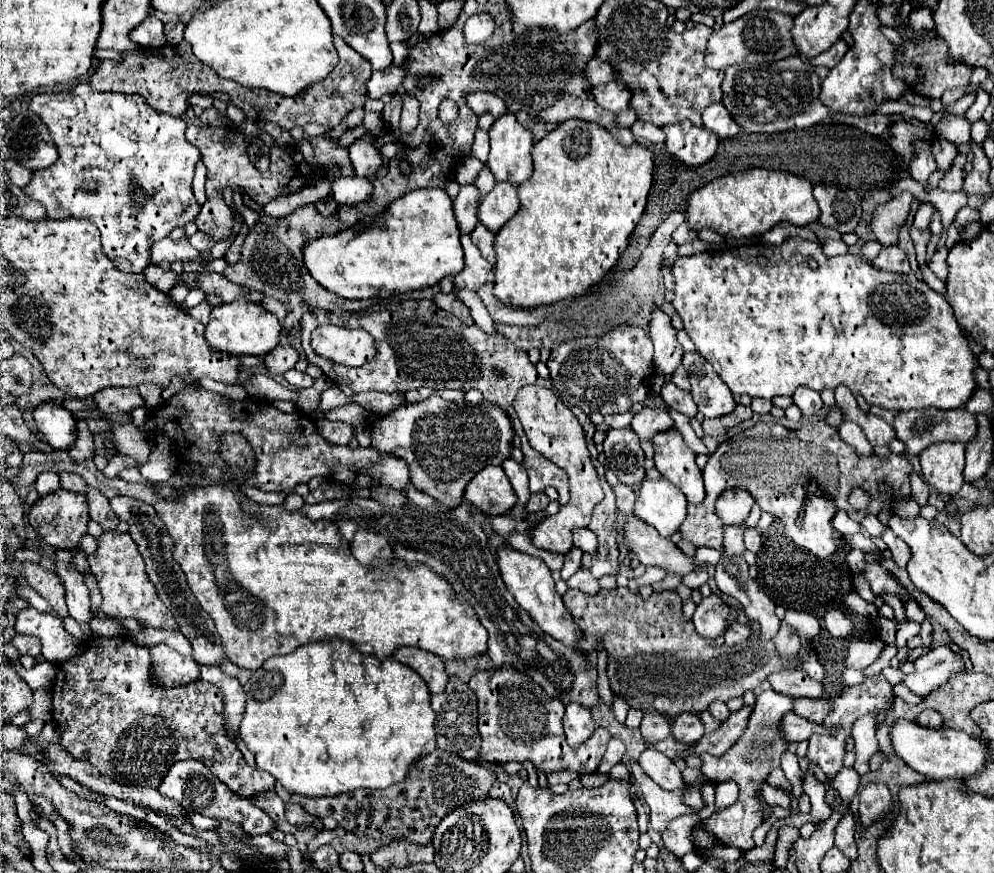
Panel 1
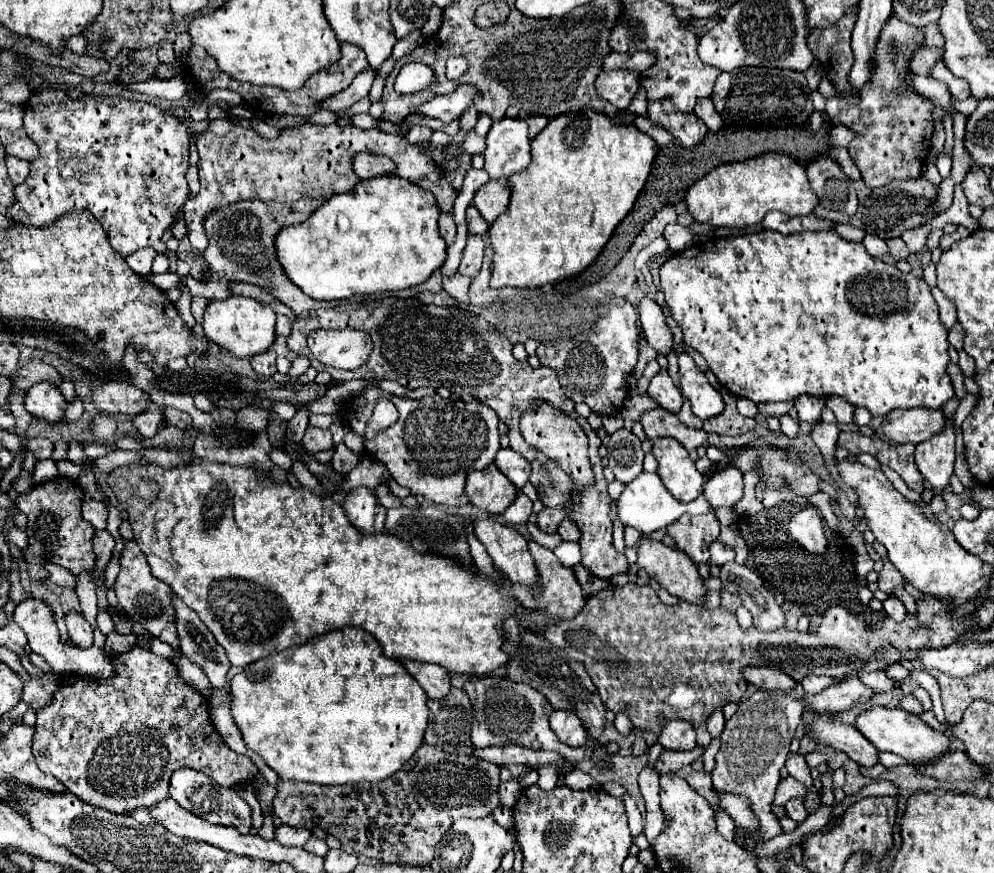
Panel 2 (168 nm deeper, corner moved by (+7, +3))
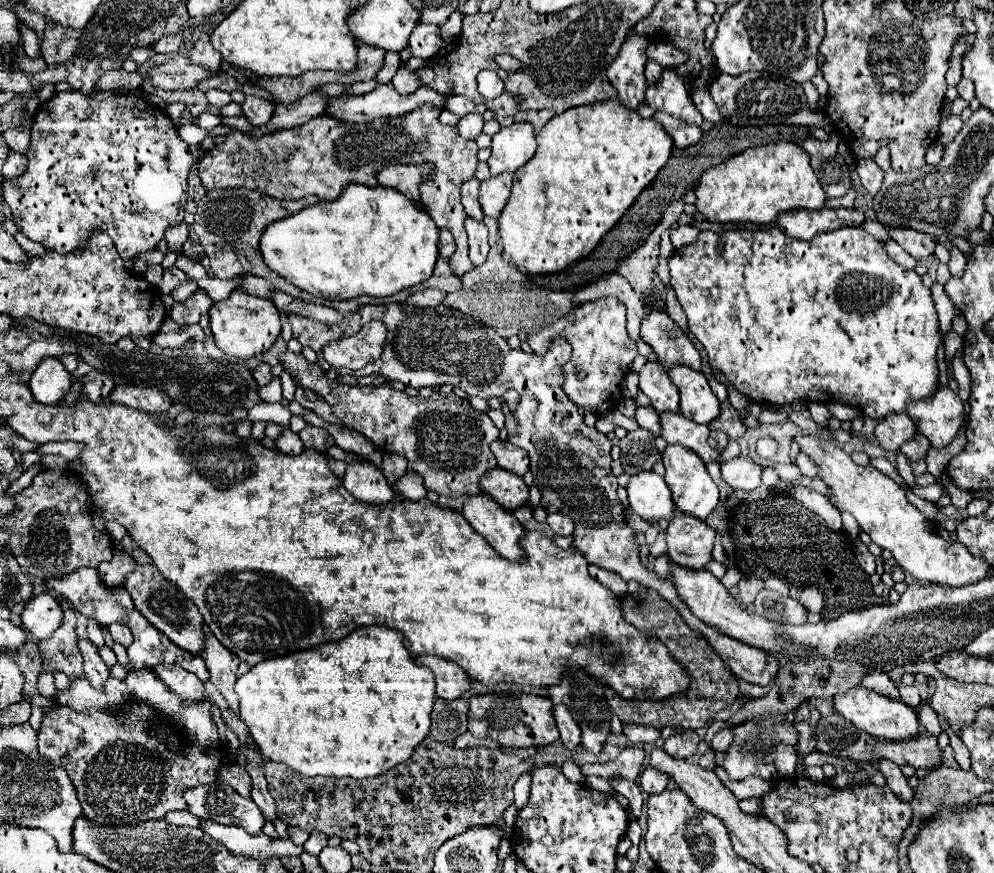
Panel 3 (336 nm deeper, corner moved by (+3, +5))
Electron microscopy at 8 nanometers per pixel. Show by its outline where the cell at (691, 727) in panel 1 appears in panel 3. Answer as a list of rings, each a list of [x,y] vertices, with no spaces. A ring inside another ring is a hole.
[[[678,730],[664,742],[664,750],[674,758],[692,758],[698,748],[698,734],[694,730]]]

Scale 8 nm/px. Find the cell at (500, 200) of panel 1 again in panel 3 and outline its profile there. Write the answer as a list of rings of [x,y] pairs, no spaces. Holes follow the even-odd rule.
[[[504,172],[480,182],[480,204],[486,216],[498,218],[510,198],[512,188],[512,174]]]

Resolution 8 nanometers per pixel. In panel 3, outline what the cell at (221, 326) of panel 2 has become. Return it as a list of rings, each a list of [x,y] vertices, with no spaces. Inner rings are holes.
[[[232,292],[226,300],[214,302],[208,310],[210,328],[216,340],[216,346],[236,358],[252,358],[256,354],[268,352],[280,334],[280,314],[268,298],[250,296],[246,292]]]

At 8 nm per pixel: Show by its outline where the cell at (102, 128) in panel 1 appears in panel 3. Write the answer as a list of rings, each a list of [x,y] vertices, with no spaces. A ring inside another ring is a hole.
[[[58,92],[58,94],[54,94],[48,102],[44,102],[38,108],[38,112],[34,116],[34,124],[32,124],[32,140],[30,140],[30,144],[32,146],[26,152],[26,158],[30,160],[28,170],[22,176],[18,176],[18,178],[4,180],[2,188],[4,188],[6,204],[8,204],[10,212],[12,212],[12,220],[18,226],[18,230],[22,230],[30,240],[40,242],[44,248],[52,248],[52,250],[62,252],[62,254],[64,252],[72,252],[74,248],[84,244],[84,240],[88,238],[88,234],[92,230],[102,230],[114,240],[120,258],[124,262],[134,262],[138,254],[144,254],[144,252],[150,252],[150,250],[156,248],[156,244],[164,238],[166,228],[182,222],[182,218],[184,218],[184,204],[186,204],[186,198],[188,198],[188,182],[186,180],[188,180],[190,168],[200,160],[200,150],[198,150],[198,146],[186,144],[178,136],[170,116],[164,110],[156,108],[154,104],[150,104],[148,100],[144,100],[144,98],[136,98],[132,94],[118,94],[108,98],[108,100],[98,102],[98,100],[92,100],[92,98],[84,96],[82,92]]]

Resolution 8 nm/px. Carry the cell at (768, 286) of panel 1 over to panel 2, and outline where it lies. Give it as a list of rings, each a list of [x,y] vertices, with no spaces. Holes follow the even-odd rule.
[[[762,230],[756,234],[732,236],[732,238],[712,238],[706,244],[694,244],[682,252],[672,254],[660,270],[660,284],[664,290],[664,300],[672,310],[672,318],[684,332],[684,344],[692,346],[696,352],[702,354],[708,368],[714,372],[718,382],[728,388],[734,396],[748,398],[754,404],[762,402],[784,402],[796,400],[802,394],[810,394],[816,398],[840,396],[852,406],[866,408],[872,416],[886,416],[890,410],[896,408],[930,408],[938,410],[952,398],[952,382],[946,374],[948,358],[948,332],[944,330],[936,302],[930,294],[930,286],[916,278],[914,274],[900,272],[894,264],[878,260],[870,256],[862,242],[848,242],[834,230],[824,232],[798,232],[790,236],[782,236],[776,230]]]

